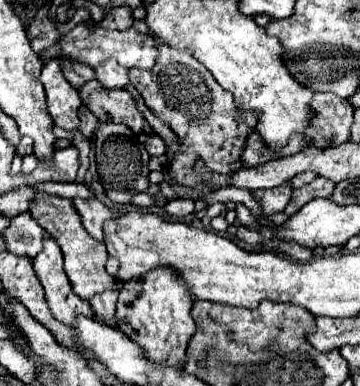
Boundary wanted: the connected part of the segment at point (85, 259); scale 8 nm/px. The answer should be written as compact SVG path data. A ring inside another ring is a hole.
M39 193L37 195L37 203L29 209L33 213L33 217L39 221L39 225L59 243L63 257L65 257L65 273L73 285L73 291L89 301L93 295L109 291L109 289L117 289L119 283L115 277L111 277L105 271L105 261L107 261L107 251L105 245L93 237L89 237L89 233L83 229L79 213L75 211L75 205L71 199L61 199L55 195L47 195L47 193Z

